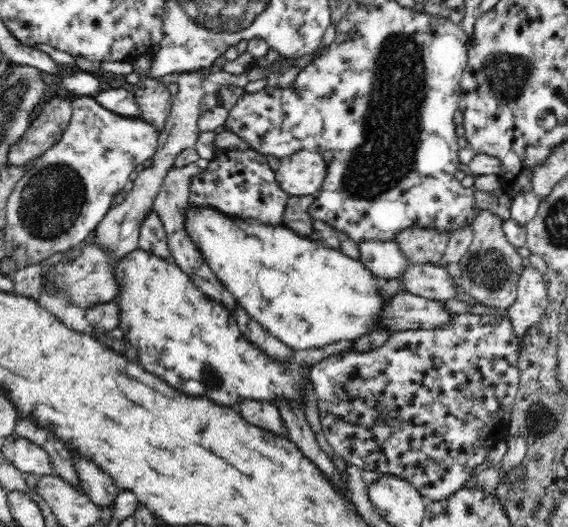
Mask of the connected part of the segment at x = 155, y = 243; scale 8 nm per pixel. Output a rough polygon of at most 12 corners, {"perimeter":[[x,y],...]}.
{"perimeter":[[153,210],[138,249],[172,261],[166,231]]}

